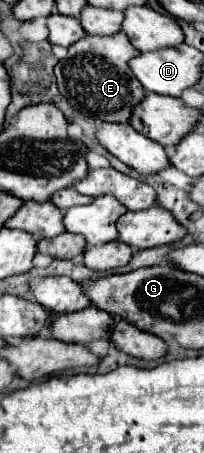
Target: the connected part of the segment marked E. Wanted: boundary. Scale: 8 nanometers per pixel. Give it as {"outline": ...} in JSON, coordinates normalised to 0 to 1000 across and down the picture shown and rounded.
{"outline":[[[583,68],[564,77],[534,77],[534,82],[426,77],[417,86],[397,86],[368,99],[338,104],[338,126],[319,135],[289,135],[270,143],[289,201],[348,227],[348,236],[387,249],[417,249],[436,258],[475,258],[475,263],[525,267],[525,272],[632,272],[662,232],[681,232],[711,214],[701,188],[681,183],[681,174],[652,166],[652,157],[632,148],[632,130],[652,130],[672,121],[681,121],[681,108],[662,108],[642,99],[632,82],[603,68]]]}

